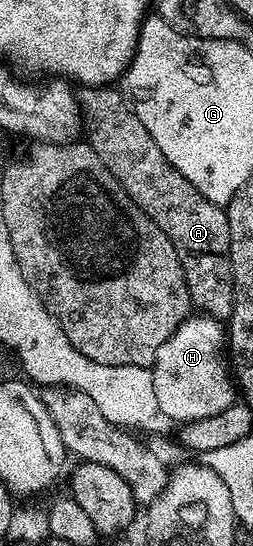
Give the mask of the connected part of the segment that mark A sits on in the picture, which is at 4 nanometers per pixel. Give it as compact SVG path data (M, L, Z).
M83 86L75 92L86 143L91 145L97 158L101 158L109 174L117 178L125 194L129 194L136 206L167 233L182 264L189 262L193 254L199 254L199 258L207 256L209 262L211 252L231 254L231 235L226 211L218 204L210 204L172 164L167 163L157 142L153 142L149 130L145 130L136 109L128 103L124 93L116 88Z

